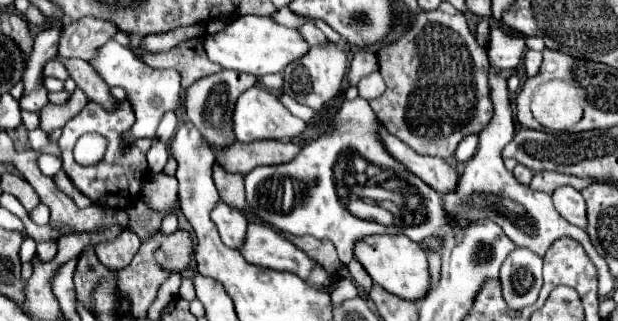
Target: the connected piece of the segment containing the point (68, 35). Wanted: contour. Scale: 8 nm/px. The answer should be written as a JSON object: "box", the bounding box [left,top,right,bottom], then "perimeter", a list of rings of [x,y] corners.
{"box":[59,16,119,60],"perimeter":[[[85,16],[69,26],[63,26],[63,36],[59,42],[59,54],[65,58],[91,60],[93,52],[113,38],[119,28],[109,20],[97,20]]]}

